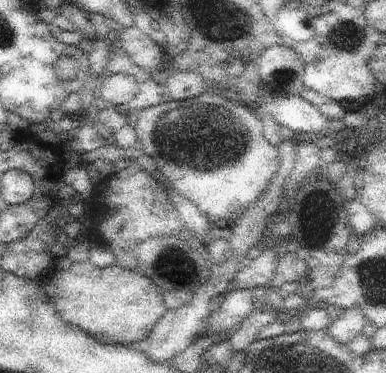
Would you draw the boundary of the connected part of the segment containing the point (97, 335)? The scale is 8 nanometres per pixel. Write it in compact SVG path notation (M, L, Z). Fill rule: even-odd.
M88 259L84 262L72 263L68 270L60 270L60 276L62 276L62 300L60 294L51 298L56 310L64 322L79 326L101 343L121 344L126 347L144 346L152 327L168 310L160 291L145 274L124 268L122 265L98 268Z

